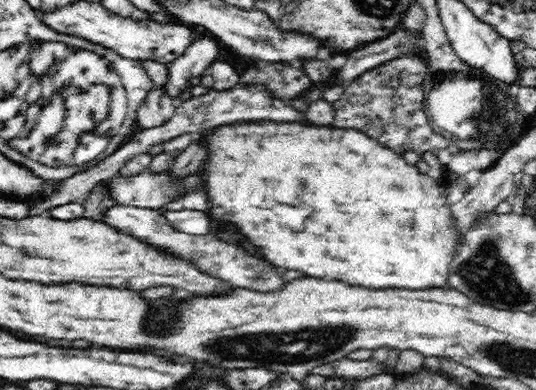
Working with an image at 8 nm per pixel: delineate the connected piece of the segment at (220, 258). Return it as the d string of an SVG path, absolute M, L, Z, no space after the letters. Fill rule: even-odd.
M116 204L106 209L102 221L123 234L140 239L142 243L168 251L168 254L174 254L177 258L194 263L202 273L212 278L216 276L216 279L224 280L232 288L246 288L258 290L258 292L274 292L276 288L284 288L284 280L280 278L276 268L268 264L266 260L246 253L238 245L220 240L218 236L215 236L216 234L188 235L184 232L177 232L157 209Z

